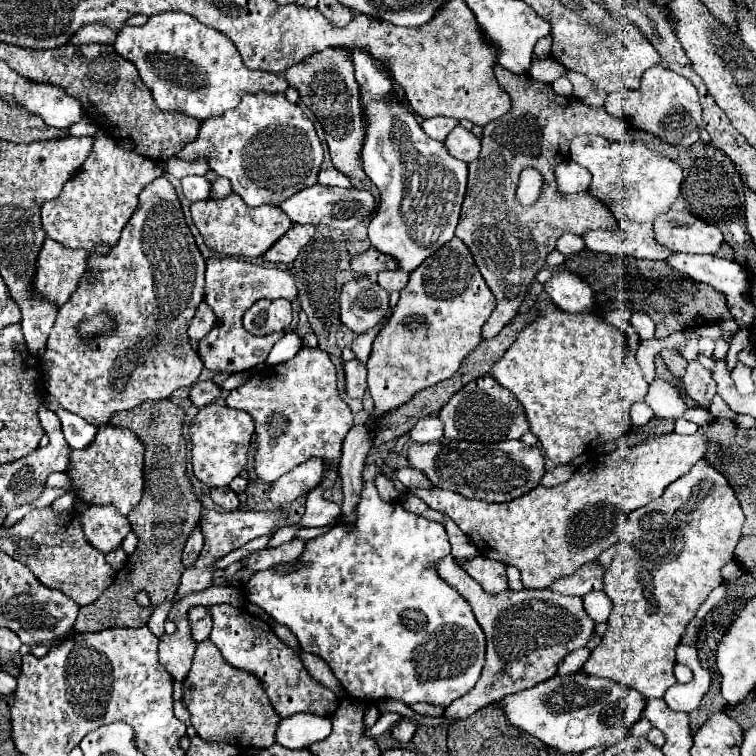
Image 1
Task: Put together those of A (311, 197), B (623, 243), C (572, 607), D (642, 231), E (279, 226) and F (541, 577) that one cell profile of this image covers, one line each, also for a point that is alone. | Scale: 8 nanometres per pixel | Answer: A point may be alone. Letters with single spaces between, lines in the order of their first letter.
A
B D
C
E
F

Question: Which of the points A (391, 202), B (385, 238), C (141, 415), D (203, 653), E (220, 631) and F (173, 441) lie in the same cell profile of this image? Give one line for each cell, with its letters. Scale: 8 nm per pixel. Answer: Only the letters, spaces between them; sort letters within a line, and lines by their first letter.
A B
C F
D
E

